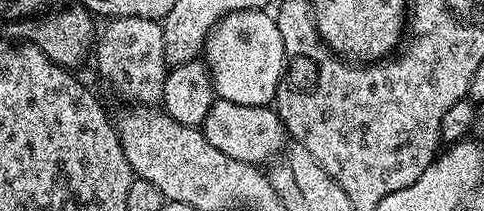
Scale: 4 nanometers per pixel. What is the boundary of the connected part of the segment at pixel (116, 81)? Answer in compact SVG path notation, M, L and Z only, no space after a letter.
M127 16L112 19L108 25L102 34L100 31L95 42L98 72L109 81L115 93L126 98L126 103L142 106L160 103L167 73L161 22L152 18Z

